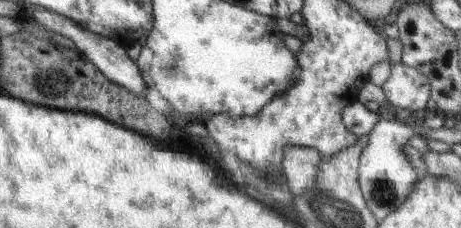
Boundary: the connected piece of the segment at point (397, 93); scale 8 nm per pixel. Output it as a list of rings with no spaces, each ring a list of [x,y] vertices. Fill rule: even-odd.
[[[405,63],[391,64],[391,74],[381,86],[386,99],[396,107],[412,111],[427,112],[426,105],[431,98],[429,79],[421,71]]]

